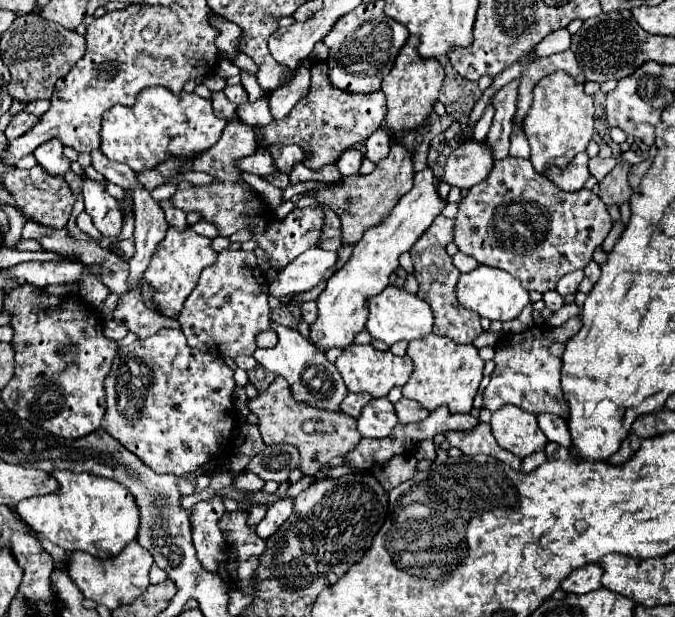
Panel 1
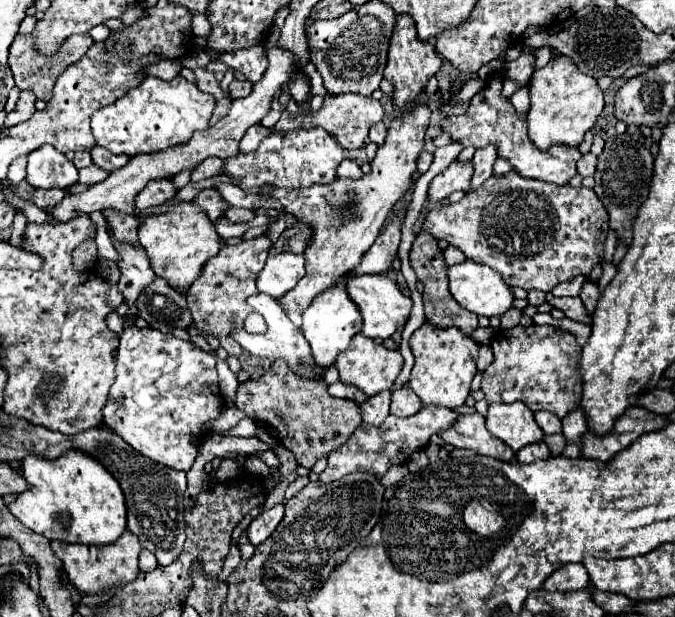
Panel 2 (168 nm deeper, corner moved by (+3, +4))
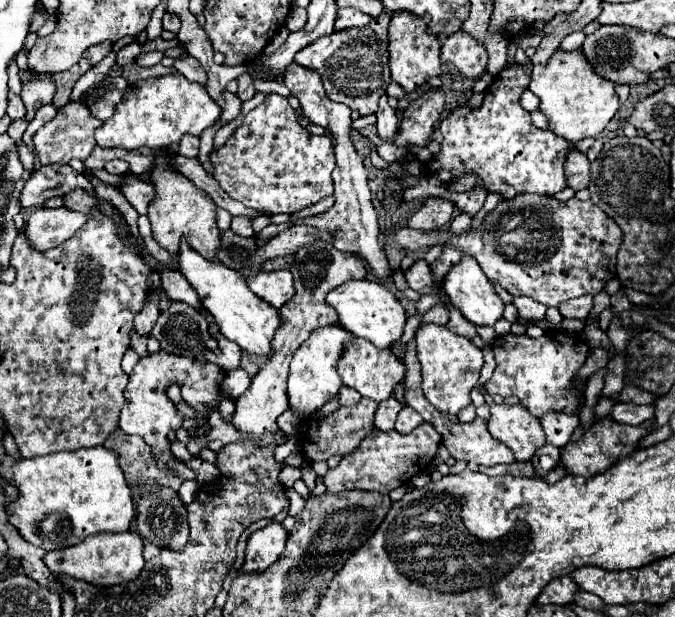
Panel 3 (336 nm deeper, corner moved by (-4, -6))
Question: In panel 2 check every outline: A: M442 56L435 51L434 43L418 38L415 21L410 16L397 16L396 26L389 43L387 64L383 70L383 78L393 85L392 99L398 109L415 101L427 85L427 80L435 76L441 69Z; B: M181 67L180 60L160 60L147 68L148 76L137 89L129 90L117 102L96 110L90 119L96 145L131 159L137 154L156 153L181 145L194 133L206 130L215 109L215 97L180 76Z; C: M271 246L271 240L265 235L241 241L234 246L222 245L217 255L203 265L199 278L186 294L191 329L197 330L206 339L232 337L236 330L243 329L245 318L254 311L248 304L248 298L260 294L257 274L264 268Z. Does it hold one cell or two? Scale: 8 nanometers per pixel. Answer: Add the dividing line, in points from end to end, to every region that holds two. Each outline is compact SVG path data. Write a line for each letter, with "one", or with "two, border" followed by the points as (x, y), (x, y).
A: one
B: two, border (148, 75), (150, 74), (164, 80), (170, 80), (175, 75), (178, 75)
C: one

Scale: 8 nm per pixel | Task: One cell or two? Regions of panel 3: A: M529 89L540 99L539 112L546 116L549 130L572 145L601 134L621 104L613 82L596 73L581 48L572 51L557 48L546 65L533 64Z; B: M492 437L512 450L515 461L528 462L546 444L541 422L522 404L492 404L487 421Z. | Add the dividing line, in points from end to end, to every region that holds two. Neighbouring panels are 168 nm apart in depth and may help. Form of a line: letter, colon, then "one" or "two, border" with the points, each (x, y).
A: one
B: one

